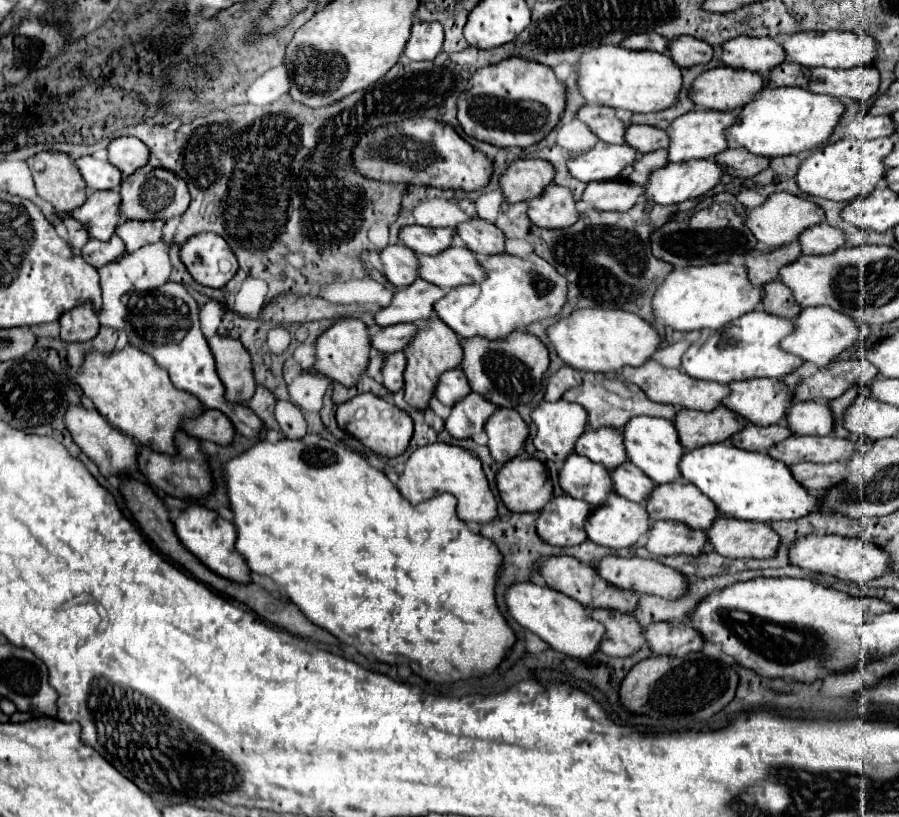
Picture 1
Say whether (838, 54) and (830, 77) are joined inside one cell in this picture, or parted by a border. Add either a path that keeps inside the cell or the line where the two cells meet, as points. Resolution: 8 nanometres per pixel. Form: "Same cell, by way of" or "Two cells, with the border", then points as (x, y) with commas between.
Two cells, with the border (811, 69), (815, 67), (832, 67), (848, 69), (855, 68), (856, 66), (874, 64)

